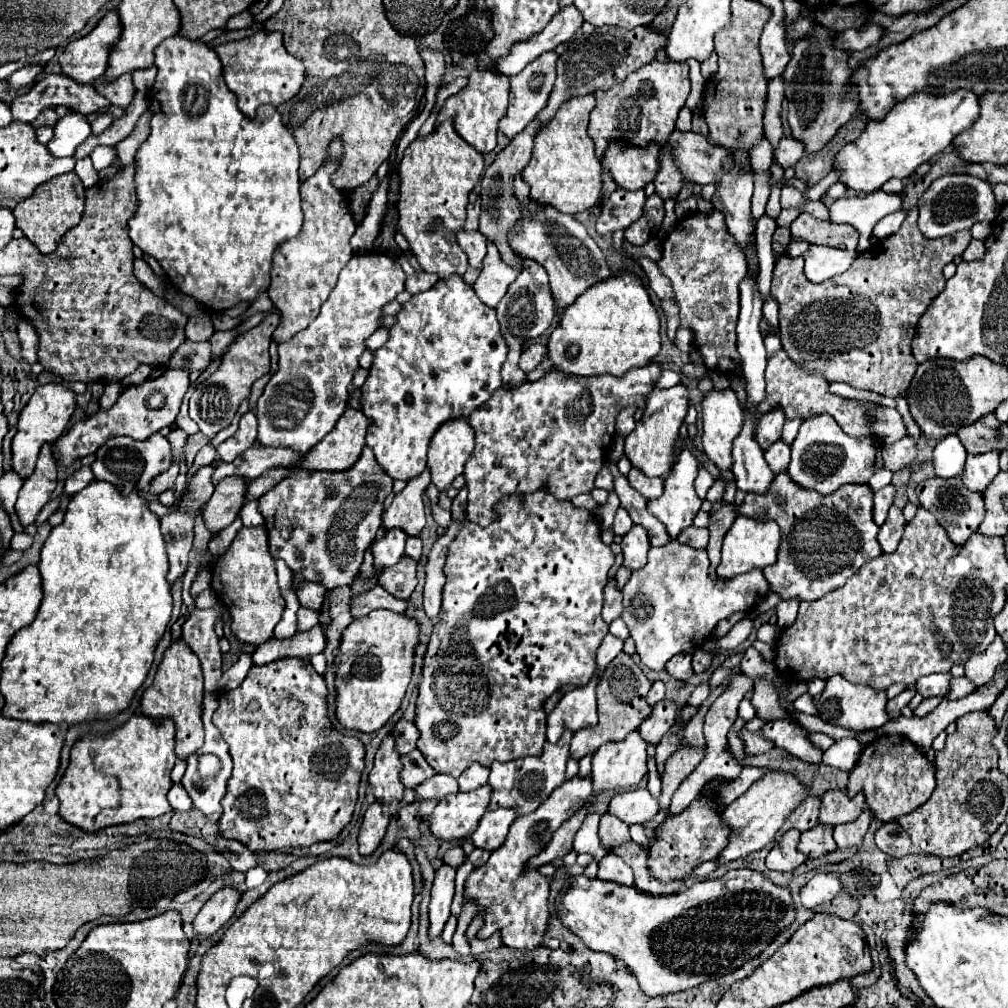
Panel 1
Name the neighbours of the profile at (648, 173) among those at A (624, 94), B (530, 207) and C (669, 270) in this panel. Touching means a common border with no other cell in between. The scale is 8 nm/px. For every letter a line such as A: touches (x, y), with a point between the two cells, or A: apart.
A: touches (631, 143)
B: apart
C: apart

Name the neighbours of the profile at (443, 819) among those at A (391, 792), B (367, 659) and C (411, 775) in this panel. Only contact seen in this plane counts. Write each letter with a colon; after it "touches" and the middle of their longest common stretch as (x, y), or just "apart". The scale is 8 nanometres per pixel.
A: apart
B: apart
C: apart

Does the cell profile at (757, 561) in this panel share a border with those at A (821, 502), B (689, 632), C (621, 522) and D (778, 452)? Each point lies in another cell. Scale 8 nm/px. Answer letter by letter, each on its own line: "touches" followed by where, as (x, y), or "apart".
A: touches (779, 534)
B: touches (741, 575)
C: apart
D: apart

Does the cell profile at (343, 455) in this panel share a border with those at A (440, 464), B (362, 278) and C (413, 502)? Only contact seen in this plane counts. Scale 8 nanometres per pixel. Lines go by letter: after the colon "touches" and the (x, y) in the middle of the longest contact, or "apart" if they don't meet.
A: apart
B: touches (331, 430)
C: apart

